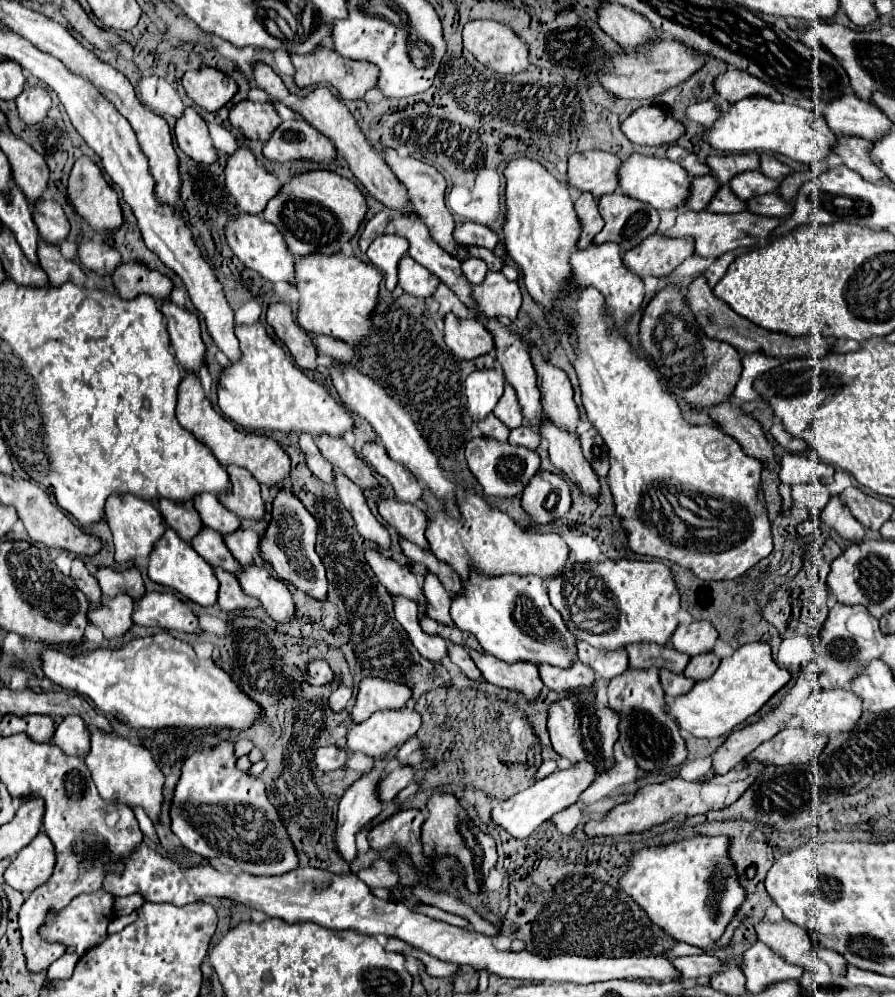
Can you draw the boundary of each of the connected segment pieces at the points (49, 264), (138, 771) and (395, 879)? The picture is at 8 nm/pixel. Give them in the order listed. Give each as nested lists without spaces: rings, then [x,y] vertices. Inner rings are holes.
[[[40,242],[38,244],[38,260],[42,270],[48,274],[52,286],[62,286],[64,282],[72,282],[80,288],[86,288],[86,274],[84,270],[70,260],[64,260],[58,246]]]
[[[96,730],[92,732],[86,766],[98,786],[100,796],[106,802],[112,802],[112,804],[118,802],[130,808],[142,808],[154,824],[160,822],[160,810],[164,802],[164,796],[162,796],[164,774],[144,746],[132,744],[130,740],[124,740],[116,734],[104,734]]]
[[[376,860],[370,868],[360,870],[358,876],[370,886],[370,890],[400,886],[400,874],[386,860]]]

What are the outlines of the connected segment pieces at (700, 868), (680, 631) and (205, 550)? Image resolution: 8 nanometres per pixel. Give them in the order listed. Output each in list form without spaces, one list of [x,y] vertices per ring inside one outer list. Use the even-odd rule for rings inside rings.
[[[696,836],[688,842],[682,840],[670,846],[656,846],[656,848],[640,850],[638,854],[630,858],[628,874],[624,874],[624,878],[620,880],[620,886],[630,898],[634,898],[646,910],[652,922],[658,924],[666,934],[670,934],[672,938],[680,942],[702,946],[702,948],[710,948],[712,942],[722,936],[722,932],[726,930],[728,922],[732,920],[736,908],[742,904],[744,894],[746,894],[742,886],[738,884],[736,870],[728,858],[726,836],[716,836],[716,838]]]
[[[694,620],[692,624],[684,626],[680,624],[672,636],[672,646],[676,652],[682,654],[704,654],[704,652],[712,652],[714,644],[718,640],[718,632],[714,630],[714,626],[710,622],[698,622]]]
[[[204,528],[194,540],[192,540],[194,550],[212,566],[212,568],[224,568],[230,574],[238,574],[242,568],[230,554],[230,550],[224,544],[224,538],[216,534],[214,530]]]

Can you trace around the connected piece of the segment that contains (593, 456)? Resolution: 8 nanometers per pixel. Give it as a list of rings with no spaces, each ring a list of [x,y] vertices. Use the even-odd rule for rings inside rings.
[[[594,428],[584,432],[584,458],[590,462],[590,466],[594,468],[598,476],[608,476],[608,470],[610,470],[608,450],[606,450],[604,440]]]

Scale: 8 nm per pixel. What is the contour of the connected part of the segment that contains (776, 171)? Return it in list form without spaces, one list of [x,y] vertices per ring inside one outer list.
[[[760,154],[760,168],[758,168],[764,176],[768,176],[768,178],[774,178],[774,180],[778,180],[778,178],[784,178],[784,174],[788,174],[790,172],[790,168],[786,166],[786,164],[782,164],[782,162],[778,162],[774,156],[770,156],[770,154]]]

